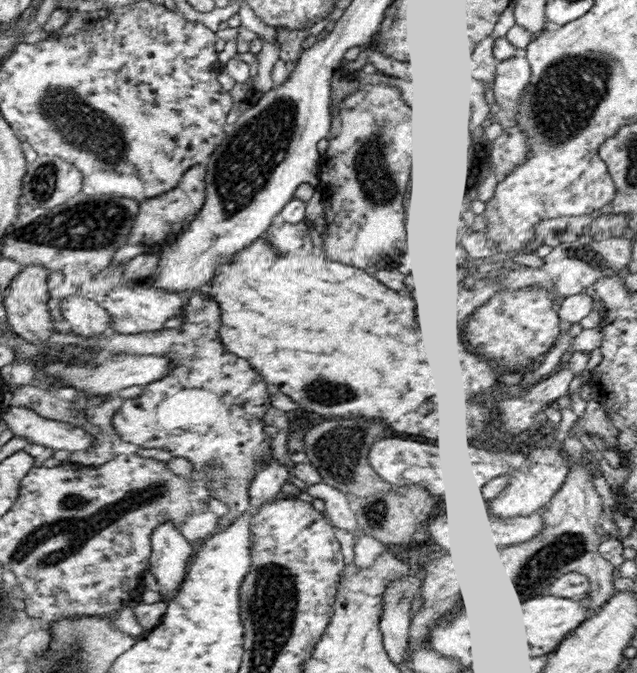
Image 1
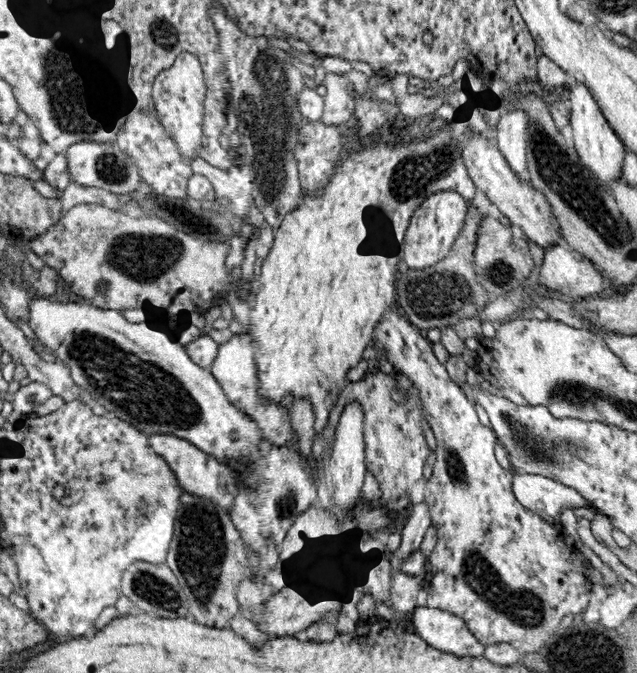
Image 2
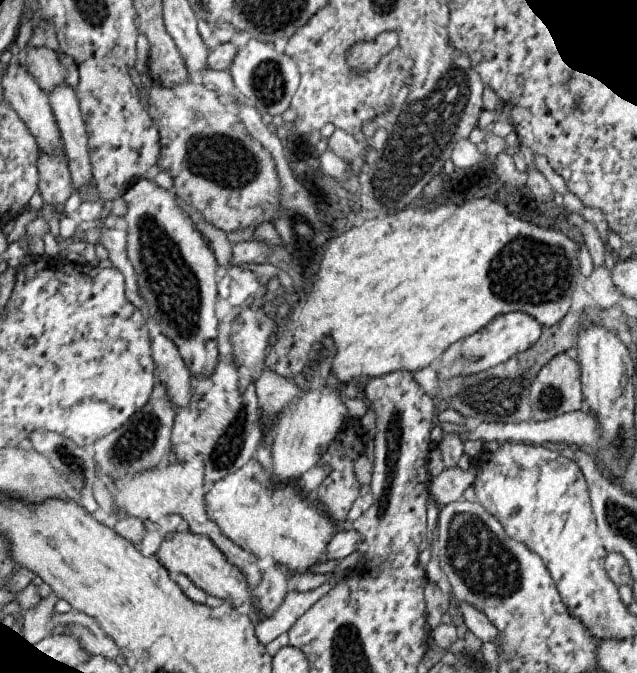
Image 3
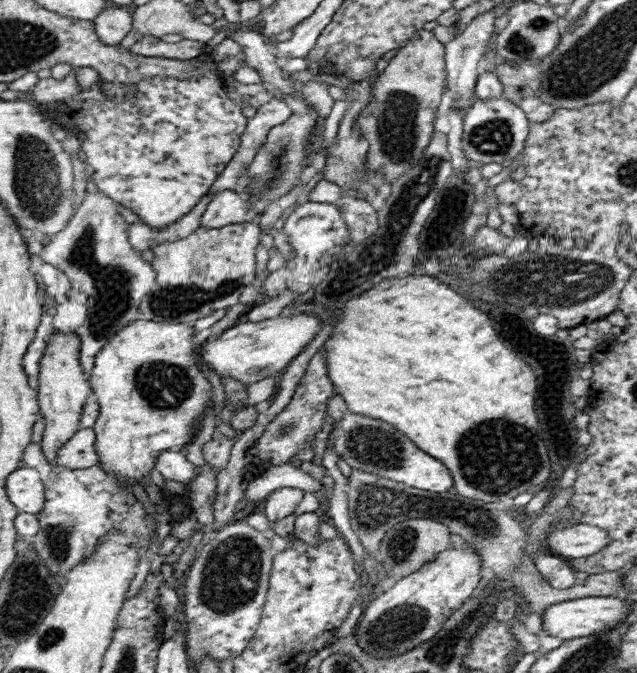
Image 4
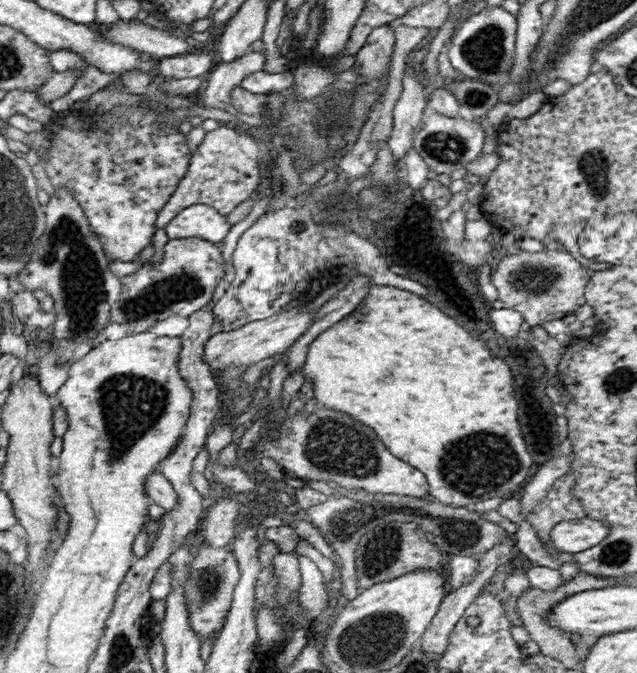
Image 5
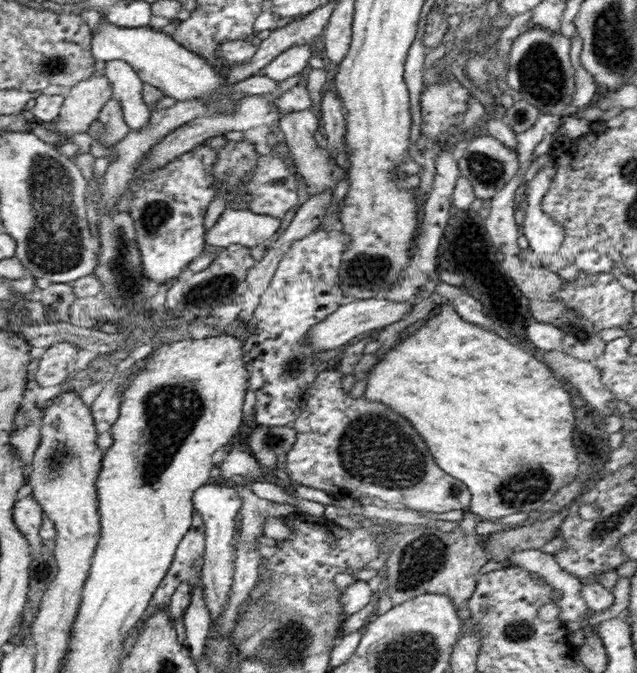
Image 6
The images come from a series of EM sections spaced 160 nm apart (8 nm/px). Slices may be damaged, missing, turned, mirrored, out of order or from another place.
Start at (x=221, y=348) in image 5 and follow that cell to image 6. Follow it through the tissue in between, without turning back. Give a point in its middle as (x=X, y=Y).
(x=355, y=317)

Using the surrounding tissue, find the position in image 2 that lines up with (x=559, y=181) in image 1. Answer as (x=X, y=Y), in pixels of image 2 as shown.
(x=176, y=120)

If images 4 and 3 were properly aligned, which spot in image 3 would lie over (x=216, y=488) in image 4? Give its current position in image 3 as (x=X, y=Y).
(x=403, y=518)

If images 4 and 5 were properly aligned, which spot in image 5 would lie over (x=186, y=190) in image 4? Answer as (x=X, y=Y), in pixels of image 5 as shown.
(x=146, y=202)

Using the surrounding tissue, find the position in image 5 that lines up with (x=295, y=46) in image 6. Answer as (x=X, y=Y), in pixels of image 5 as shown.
(x=244, y=41)

